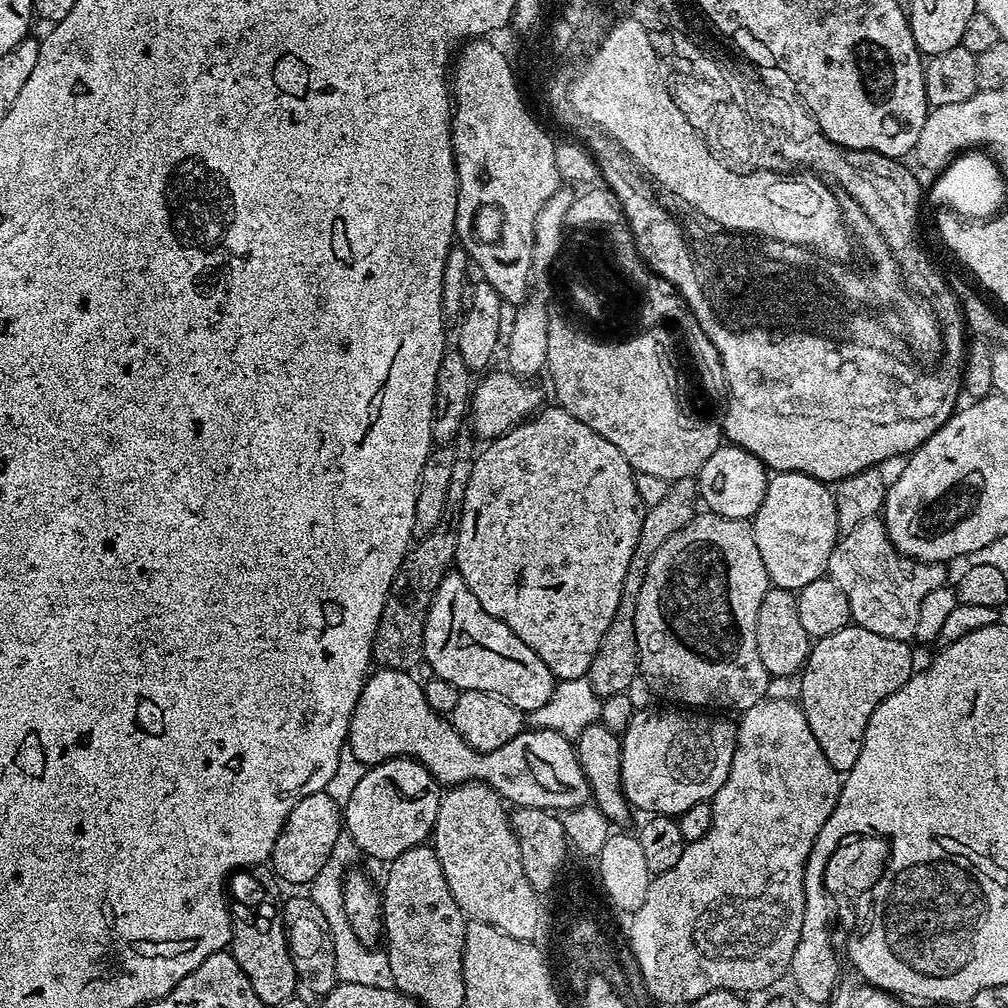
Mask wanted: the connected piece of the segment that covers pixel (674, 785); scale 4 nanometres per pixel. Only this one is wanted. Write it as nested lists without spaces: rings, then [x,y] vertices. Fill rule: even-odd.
[[[676,710],[680,712],[640,712],[633,711],[630,722],[622,734],[622,747],[620,750],[620,777],[624,779],[624,794],[628,798],[629,805],[633,809],[641,808],[644,814],[659,814],[662,816],[679,817],[680,813],[690,810],[690,806],[698,806],[711,801],[716,791],[726,782],[730,774],[730,762],[734,762],[734,750],[736,749],[736,724],[728,720],[711,720],[708,714],[693,714],[688,710]]]

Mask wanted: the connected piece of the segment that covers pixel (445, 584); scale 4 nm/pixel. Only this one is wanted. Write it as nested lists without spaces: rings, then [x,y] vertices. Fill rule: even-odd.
[[[455,570],[448,571],[434,590],[424,627],[424,660],[432,667],[431,675],[435,679],[450,682],[461,690],[486,690],[490,694],[498,694],[525,714],[531,714],[546,704],[557,684],[546,662],[542,662],[542,658],[538,658],[538,654],[534,654],[534,650],[530,650],[530,646],[526,646],[526,642],[522,642],[522,638],[518,638],[510,626],[482,610],[482,602],[474,598],[474,590],[466,586]]]

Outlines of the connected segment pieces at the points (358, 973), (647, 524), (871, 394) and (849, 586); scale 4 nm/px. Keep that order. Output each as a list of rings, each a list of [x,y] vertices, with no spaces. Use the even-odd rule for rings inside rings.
[[[341,834],[330,851],[329,860],[320,873],[310,883],[310,895],[312,901],[326,914],[326,922],[330,922],[332,941],[334,942],[334,954],[336,955],[336,974],[345,984],[357,984],[358,986],[378,986],[379,988],[393,987],[390,974],[390,962],[387,951],[379,947],[363,944],[354,934],[350,926],[347,914],[344,912],[344,878],[348,875],[352,864],[358,857],[356,843],[347,834]]]
[[[690,476],[671,481],[666,498],[662,498],[662,502],[658,502],[658,506],[645,511],[642,534],[638,534],[638,546],[634,546],[634,558],[630,558],[630,570],[626,570],[624,589],[620,595],[618,610],[614,614],[610,626],[606,626],[606,634],[598,646],[594,662],[590,662],[587,680],[599,697],[628,692],[631,689],[631,684],[638,680],[640,651],[634,626],[634,614],[636,613],[636,599],[640,593],[642,582],[646,578],[646,570],[650,566],[654,554],[658,554],[658,546],[663,546],[666,543],[666,538],[670,538],[670,534],[678,534],[678,530],[682,530],[682,526],[686,526],[697,515],[698,484]]]
[[[612,148],[604,152],[602,167],[608,168],[608,176],[612,176],[612,182],[607,187],[616,184],[612,192],[623,208],[623,219],[636,240],[637,250],[655,274],[673,285],[682,302],[690,309],[706,338],[717,350],[725,385],[740,404],[740,408],[726,409],[724,420],[721,419],[727,443],[746,449],[776,472],[804,472],[816,480],[835,482],[850,478],[850,474],[877,467],[888,458],[907,457],[925,444],[952,416],[954,410],[946,410],[943,400],[952,396],[952,388],[962,388],[966,380],[966,328],[956,328],[956,320],[948,320],[948,326],[943,330],[944,348],[938,359],[940,369],[937,372],[928,372],[923,367],[914,372],[903,364],[891,363],[884,355],[877,355],[872,350],[839,350],[820,340],[768,342],[766,338],[748,340],[732,336],[713,320],[712,313],[701,299],[696,280],[693,280],[693,271],[697,266],[688,262],[690,234],[680,229],[679,222],[662,205],[643,196],[640,188],[628,184],[628,180],[612,168],[612,160],[608,160],[608,156],[612,156]]]
[[[873,518],[837,539],[827,575],[840,587],[842,594],[846,594],[851,623],[855,627],[874,630],[874,634],[882,634],[882,638],[908,642],[916,635],[922,598],[926,598],[930,590],[945,587],[946,569],[944,564],[927,564],[903,556],[890,542],[883,519]]]

